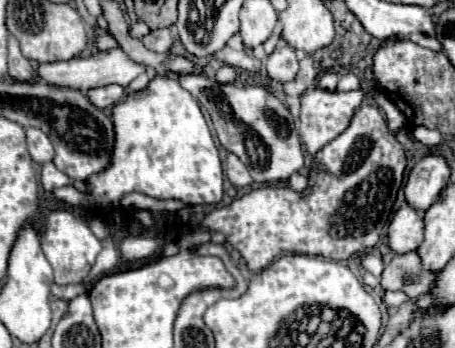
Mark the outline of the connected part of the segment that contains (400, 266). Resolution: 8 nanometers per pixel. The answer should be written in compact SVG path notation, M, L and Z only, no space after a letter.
M415 252L393 254L381 274L381 286L385 290L403 290L413 300L429 292L435 284L435 272L425 272Z

